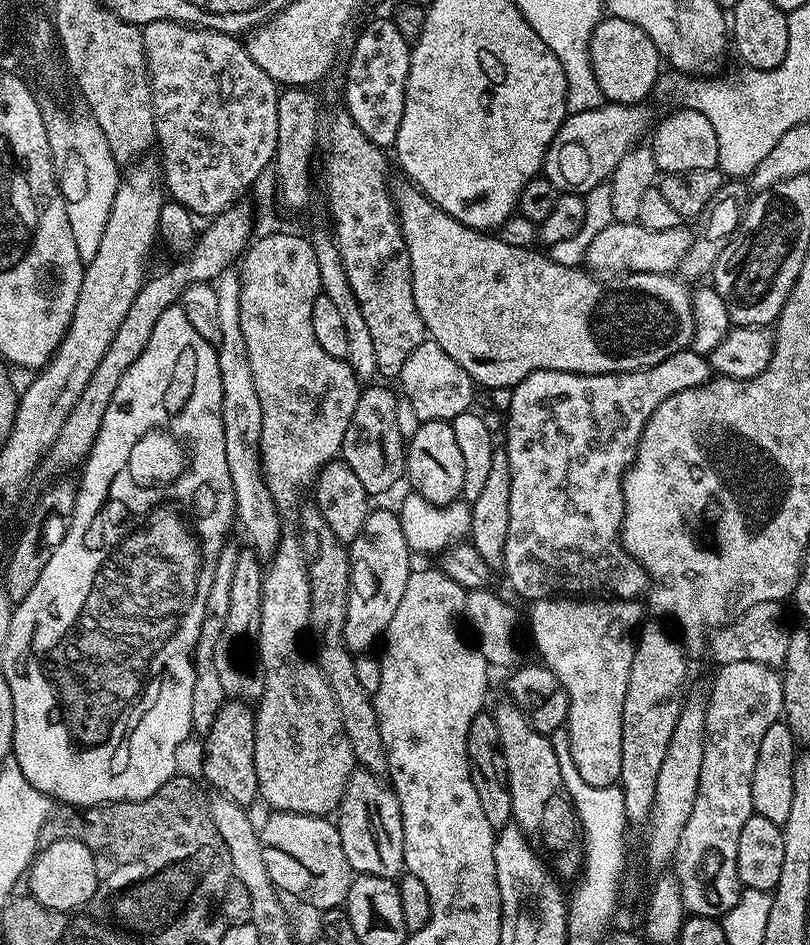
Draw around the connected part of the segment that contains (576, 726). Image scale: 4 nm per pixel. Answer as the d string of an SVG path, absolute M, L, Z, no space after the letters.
M548 597L531 605L530 632L544 667L551 670L567 692L568 710L565 720L569 750L575 770L590 786L613 787L622 770L622 709L637 628L643 623L643 605L636 600L611 598Z

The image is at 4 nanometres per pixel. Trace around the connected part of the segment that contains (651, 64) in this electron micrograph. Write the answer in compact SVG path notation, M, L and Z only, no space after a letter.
M611 14L596 23L590 38L590 62L605 101L614 104L644 104L647 96L653 95L662 71L660 51L646 33L634 26L634 22L626 22Z

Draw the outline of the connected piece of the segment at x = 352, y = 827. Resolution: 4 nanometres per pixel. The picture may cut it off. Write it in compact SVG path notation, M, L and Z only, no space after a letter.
M357 767L350 774L338 809L338 827L342 850L353 873L396 880L405 871L404 827L400 803L395 792L381 777Z

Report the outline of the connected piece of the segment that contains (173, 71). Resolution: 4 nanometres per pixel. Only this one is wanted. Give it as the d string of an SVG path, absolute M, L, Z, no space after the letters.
M159 20L143 25L144 33L144 53L148 63L148 81L152 91L152 113L156 123L156 144L158 152L160 148L159 167L162 169L162 183L166 189L167 195L173 201L181 204L182 207L189 210L193 217L211 218L222 214L227 208L241 199L244 191L246 193L253 187L255 179L259 177L276 159L276 147L278 146L278 98L280 92L275 80L258 66L250 58L247 47L240 44L235 35L222 32L209 32L207 28L193 28L186 24L175 24L172 20Z

